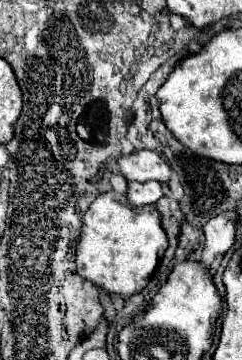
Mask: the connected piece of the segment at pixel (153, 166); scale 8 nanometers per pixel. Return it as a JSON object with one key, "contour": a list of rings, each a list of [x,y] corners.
{"contour":[[[141,149],[131,155],[119,157],[119,171],[127,181],[149,181],[155,179],[163,185],[167,185],[171,167],[163,161],[163,157],[155,151]]]}

